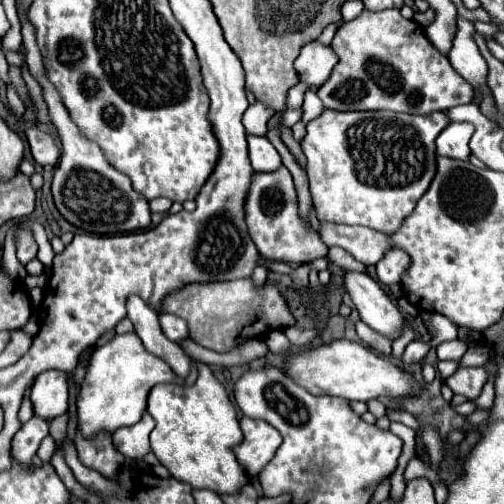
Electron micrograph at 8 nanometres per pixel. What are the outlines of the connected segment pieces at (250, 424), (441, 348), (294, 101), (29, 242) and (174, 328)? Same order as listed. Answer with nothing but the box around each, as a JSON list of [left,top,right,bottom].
[[234,417,282,479],[436,339,468,361],[286,85,310,109],[16,231,36,265],[160,313,188,341]]

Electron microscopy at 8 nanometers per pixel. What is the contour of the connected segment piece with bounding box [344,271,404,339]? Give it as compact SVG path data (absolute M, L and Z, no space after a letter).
M344 271L344 287L366 325L390 339L400 337L404 321L402 313L378 281L374 281L368 273Z

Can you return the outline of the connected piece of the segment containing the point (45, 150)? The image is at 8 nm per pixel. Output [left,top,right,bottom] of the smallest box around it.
[26,127,58,165]

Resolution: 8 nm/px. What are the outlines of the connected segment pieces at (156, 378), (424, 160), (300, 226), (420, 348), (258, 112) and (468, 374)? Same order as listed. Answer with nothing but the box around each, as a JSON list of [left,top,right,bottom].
[[76,333,174,439],[300,109,448,235],[244,165,328,265],[402,341,430,363],[242,103,270,135],[446,367,488,401]]

